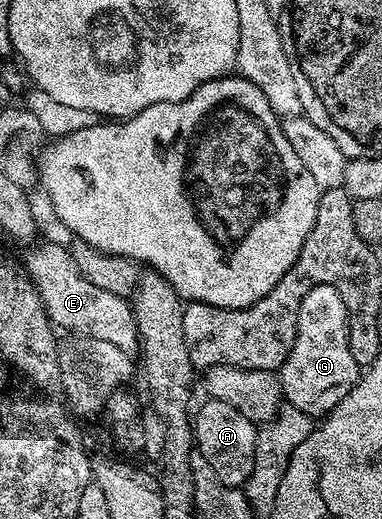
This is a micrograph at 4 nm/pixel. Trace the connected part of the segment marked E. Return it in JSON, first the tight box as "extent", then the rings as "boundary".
{"extent":[22,244,141,354],"boundary":[[[40,244],[29,247],[22,259],[22,267],[31,280],[57,329],[69,328],[69,333],[89,336],[102,342],[114,342],[118,350],[129,354],[141,351],[140,335],[132,305],[123,295],[94,286],[84,277],[71,251],[60,244]]]}

